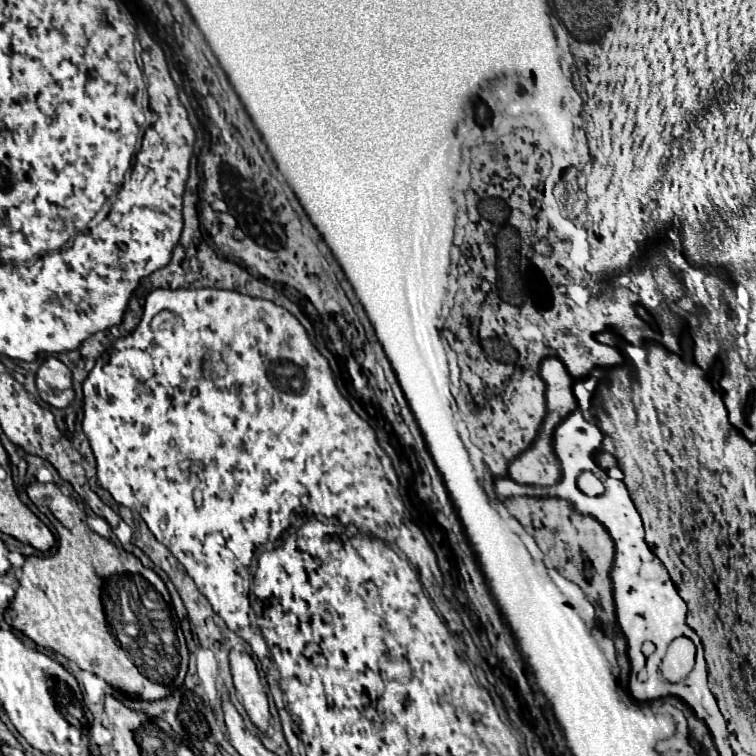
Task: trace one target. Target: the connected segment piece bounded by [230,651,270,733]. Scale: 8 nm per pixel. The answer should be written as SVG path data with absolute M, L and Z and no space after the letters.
M238 651L230 653L230 669L234 677L236 693L250 717L250 721L262 731L268 733L270 727L270 711L268 697L260 685L258 669L250 655L240 655Z

